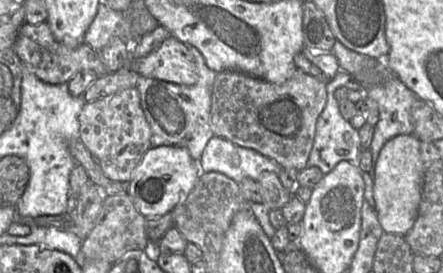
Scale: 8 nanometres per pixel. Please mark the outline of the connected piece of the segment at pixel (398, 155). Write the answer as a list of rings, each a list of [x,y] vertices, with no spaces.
[[[414,134],[398,135],[382,147],[373,170],[373,197],[378,221],[385,233],[405,236],[418,215],[424,180],[421,141]]]

